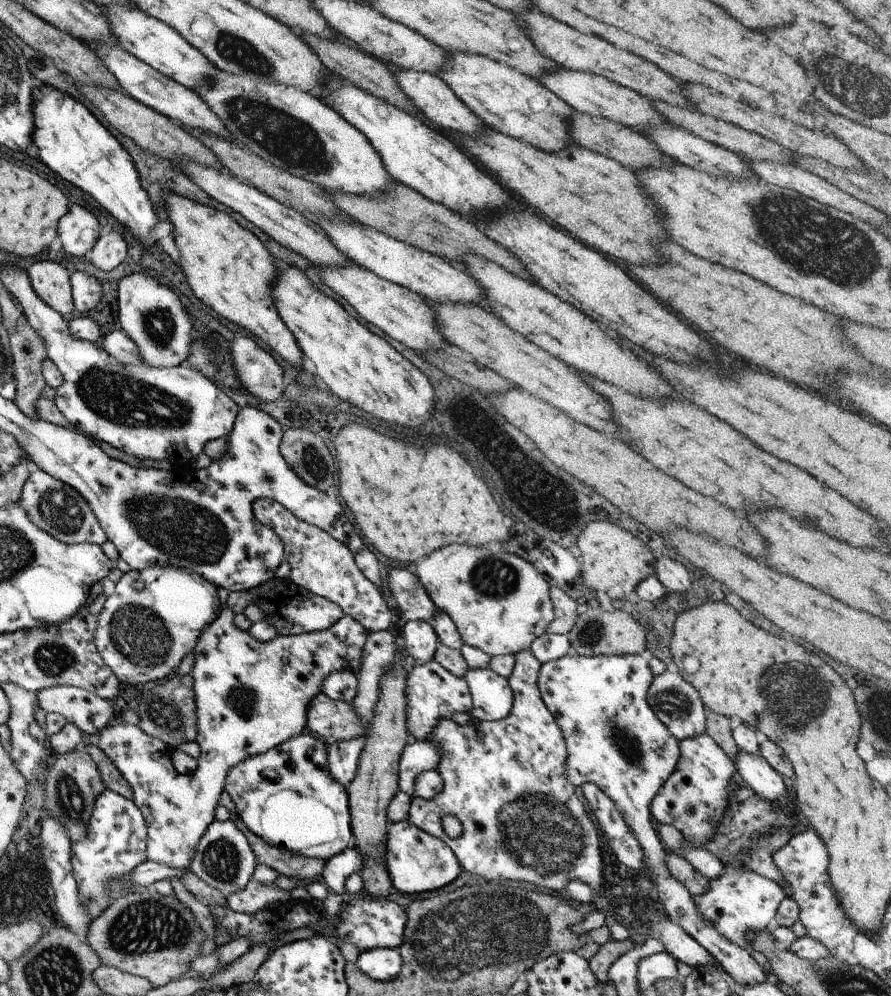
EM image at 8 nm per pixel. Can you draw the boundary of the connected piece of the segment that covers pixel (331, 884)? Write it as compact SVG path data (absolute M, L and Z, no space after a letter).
M345 847L341 852L325 861L323 870L320 872L321 882L329 888L329 892L333 891L345 896L345 879L357 870L359 870L359 854L353 847Z

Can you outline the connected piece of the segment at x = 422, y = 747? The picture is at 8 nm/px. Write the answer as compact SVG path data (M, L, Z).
M409 741L398 762L398 790L413 796L412 784L415 776L423 771L436 770L439 757L440 750L436 749L432 741Z

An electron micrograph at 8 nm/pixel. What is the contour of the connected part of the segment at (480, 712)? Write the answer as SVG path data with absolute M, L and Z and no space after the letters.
M488 666L484 669L468 668L464 674L469 689L472 721L502 719L511 708L512 690L506 678L495 674Z

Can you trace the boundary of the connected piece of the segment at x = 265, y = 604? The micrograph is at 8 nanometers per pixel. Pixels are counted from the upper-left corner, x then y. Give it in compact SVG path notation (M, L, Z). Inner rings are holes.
M289 579L282 580L275 588L254 598L251 603L257 604L263 612L262 620L272 624L279 635L322 631L344 615L338 604L309 593L308 590L293 584Z

